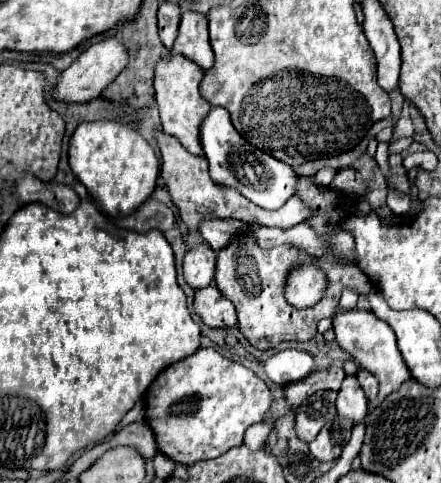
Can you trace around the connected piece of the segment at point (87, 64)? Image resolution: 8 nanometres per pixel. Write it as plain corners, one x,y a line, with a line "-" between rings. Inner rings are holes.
110,35
108,39
102,39
96,45
90,45
64,73
62,79
54,91
56,99
64,99
64,101
90,101
94,97
98,97
116,77
118,73
126,67
128,63
128,49
124,49
124,45
120,43
120,39
116,35

